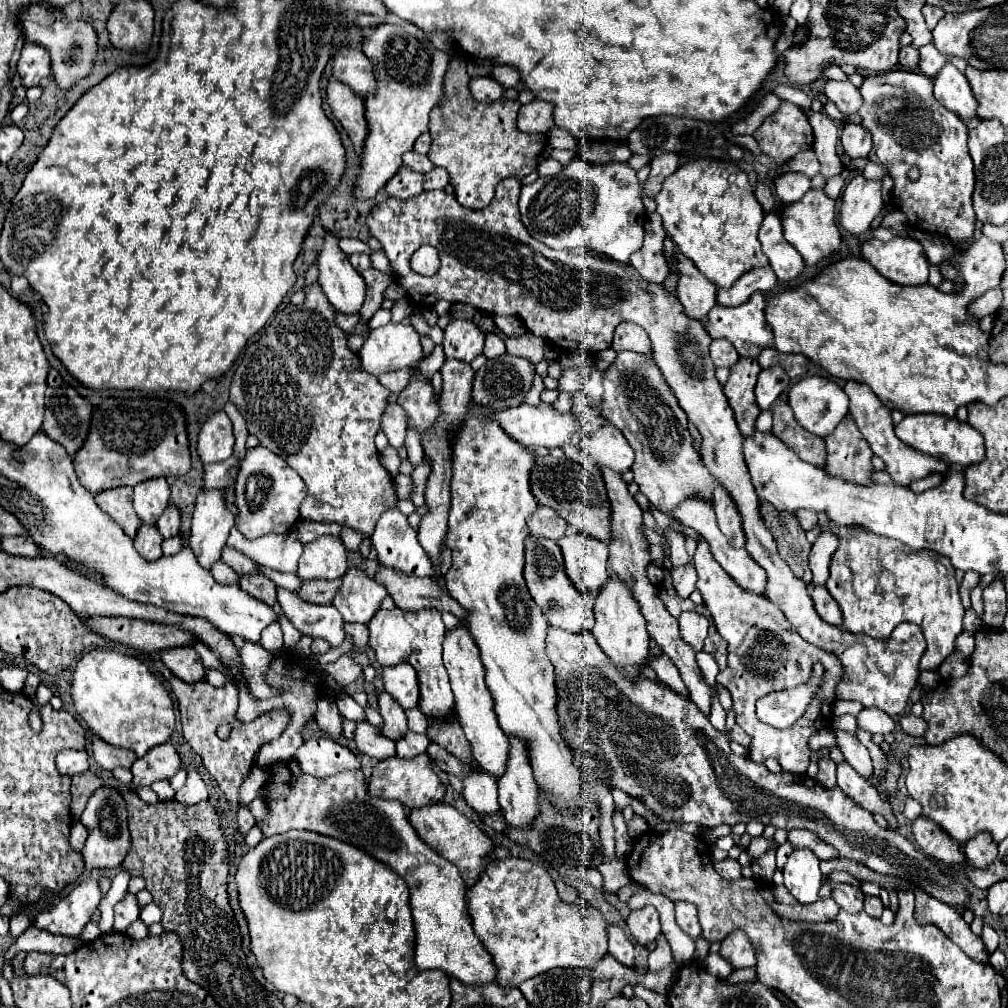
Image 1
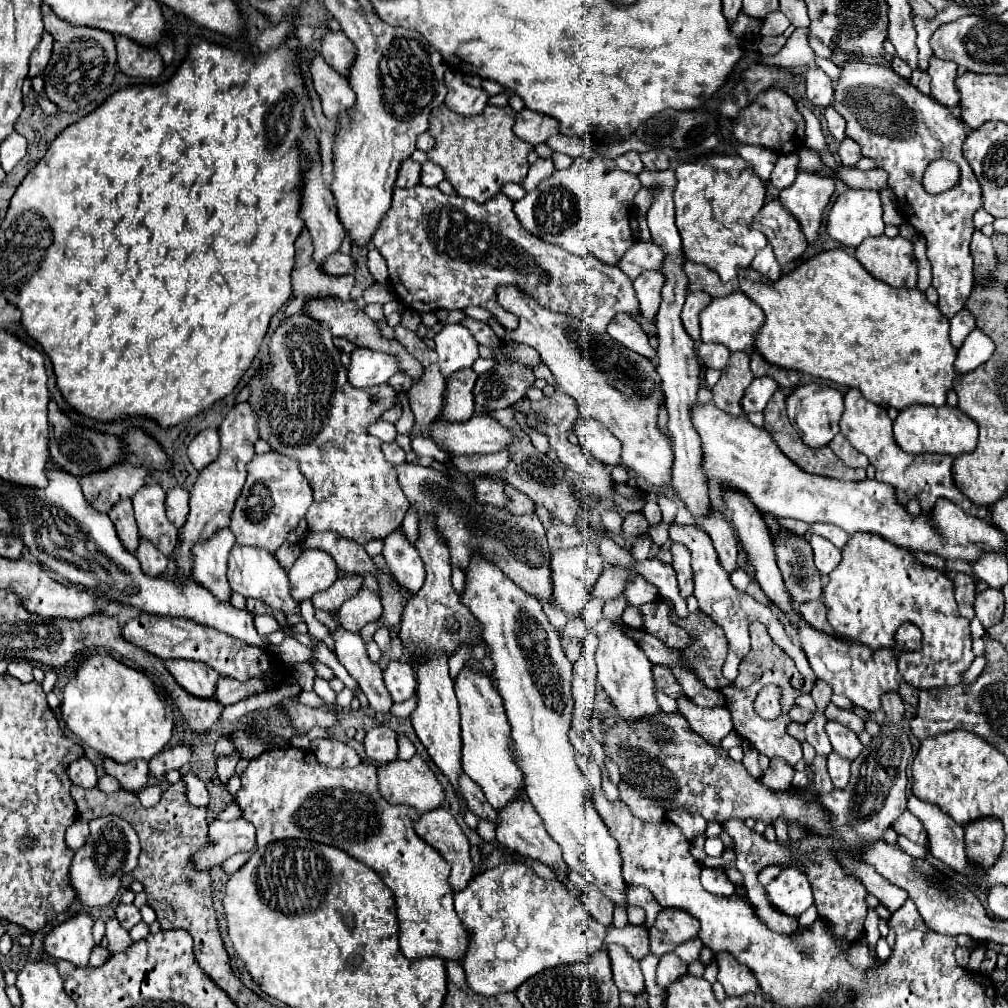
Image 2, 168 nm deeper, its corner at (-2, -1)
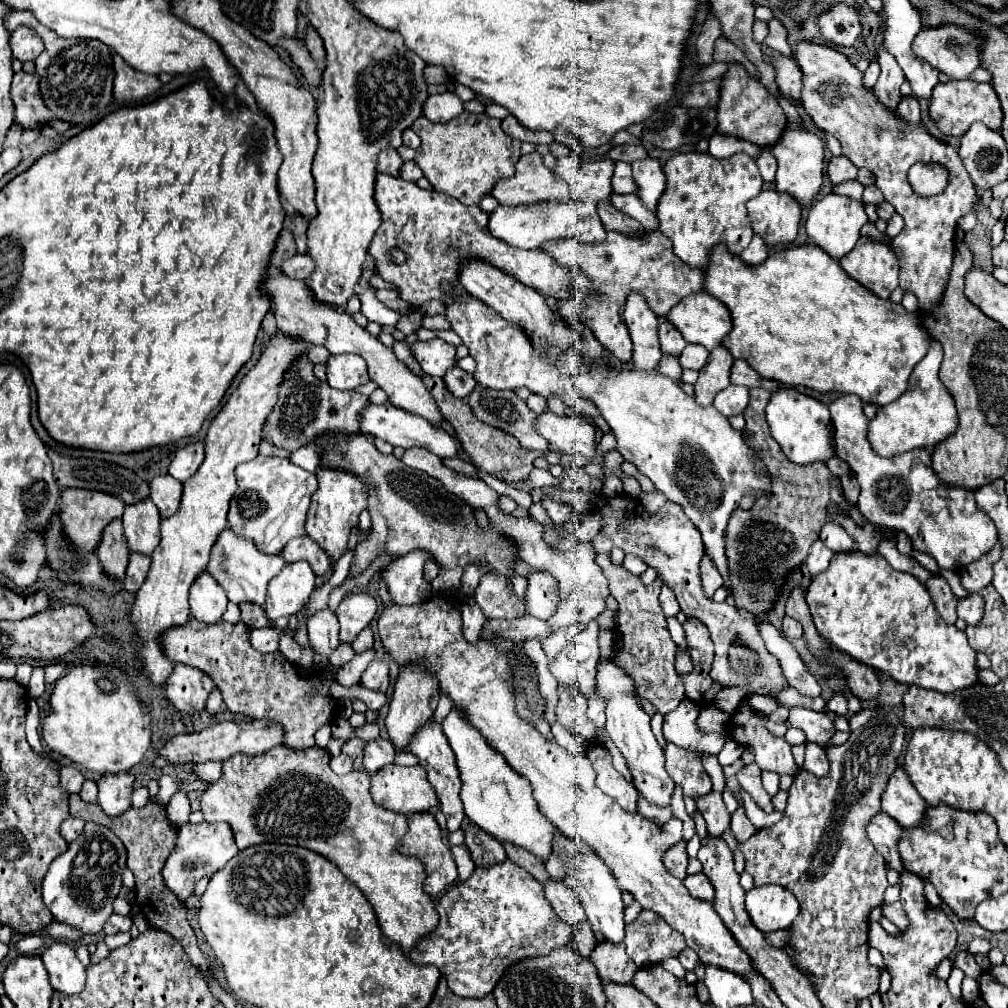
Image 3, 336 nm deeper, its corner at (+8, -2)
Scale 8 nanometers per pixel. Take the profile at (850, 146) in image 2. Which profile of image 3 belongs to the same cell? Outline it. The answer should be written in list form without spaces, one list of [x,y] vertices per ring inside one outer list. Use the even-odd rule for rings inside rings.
[[[843,155],[841,157],[833,157],[829,161],[829,165],[827,165],[827,175],[829,175],[829,181],[833,183],[831,187],[835,187],[839,183],[857,179],[857,167],[849,159],[845,159]]]

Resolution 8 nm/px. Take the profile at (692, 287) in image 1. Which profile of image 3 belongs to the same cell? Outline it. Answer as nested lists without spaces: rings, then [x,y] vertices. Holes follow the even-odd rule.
[[[659,317],[659,343],[661,343],[663,355],[681,355],[681,351],[687,345],[681,333],[663,317]]]

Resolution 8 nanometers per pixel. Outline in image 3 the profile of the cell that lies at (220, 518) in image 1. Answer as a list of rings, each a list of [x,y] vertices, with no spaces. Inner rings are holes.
[[[205,571],[189,591],[191,615],[203,623],[219,623],[227,611],[227,595],[219,583]]]

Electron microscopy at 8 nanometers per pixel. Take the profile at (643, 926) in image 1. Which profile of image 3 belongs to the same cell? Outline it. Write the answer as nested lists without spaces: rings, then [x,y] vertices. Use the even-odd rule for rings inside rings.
[[[599,943],[595,945],[589,961],[597,967],[597,975],[603,985],[607,983],[631,983],[637,967],[631,963],[625,947]]]

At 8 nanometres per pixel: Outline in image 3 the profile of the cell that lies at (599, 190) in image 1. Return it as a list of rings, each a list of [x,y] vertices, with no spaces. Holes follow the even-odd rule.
[[[573,155],[561,157],[555,167],[555,175],[565,179],[571,187],[573,201],[569,203],[537,203],[537,205],[499,205],[489,215],[489,231],[493,237],[501,239],[503,243],[519,249],[535,249],[543,245],[549,239],[559,237],[575,237],[585,243],[595,243],[605,239],[603,223],[597,215],[597,203],[611,197],[611,175],[613,175],[615,163],[611,159],[605,161],[593,161],[593,163],[577,163]]]

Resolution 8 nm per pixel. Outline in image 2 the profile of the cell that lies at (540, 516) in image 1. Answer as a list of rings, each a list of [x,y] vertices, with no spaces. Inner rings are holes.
[[[507,486],[507,494],[511,496],[511,504],[507,506],[509,512],[513,512],[513,514],[517,514],[517,516],[535,512],[535,504],[533,504],[525,494],[521,494],[519,490],[515,490],[513,486]]]

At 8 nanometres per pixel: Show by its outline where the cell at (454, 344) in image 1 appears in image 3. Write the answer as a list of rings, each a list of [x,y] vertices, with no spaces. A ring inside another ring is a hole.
[[[439,337],[431,341],[415,341],[411,345],[411,353],[429,375],[443,377],[445,371],[455,365],[455,347]]]

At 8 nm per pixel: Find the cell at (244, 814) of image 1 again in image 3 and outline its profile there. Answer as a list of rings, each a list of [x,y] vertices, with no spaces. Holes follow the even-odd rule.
[[[185,823],[177,831],[175,849],[171,851],[171,855],[167,857],[167,863],[163,867],[163,883],[169,891],[173,891],[177,895],[177,899],[181,903],[185,903],[187,897],[193,893],[195,883],[201,877],[213,875],[227,863],[227,859],[233,859],[237,853],[239,853],[239,849],[235,845],[233,831],[227,823],[199,823],[199,825]]]

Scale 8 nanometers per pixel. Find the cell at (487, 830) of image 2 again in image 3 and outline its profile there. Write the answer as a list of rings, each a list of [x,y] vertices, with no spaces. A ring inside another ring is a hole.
[[[465,845],[451,847],[451,851],[459,867],[459,881],[463,883],[451,887],[439,899],[435,907],[439,925],[427,937],[419,939],[407,957],[417,965],[435,965],[455,995],[485,997],[515,961],[549,955],[553,949],[567,945],[571,927],[555,917],[543,895],[543,885],[523,867],[507,859],[491,867],[475,869]]]

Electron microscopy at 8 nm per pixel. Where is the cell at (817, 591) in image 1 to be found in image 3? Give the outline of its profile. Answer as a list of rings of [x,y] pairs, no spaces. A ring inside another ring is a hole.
[[[785,617],[785,619],[783,619],[783,635],[789,637],[789,639],[793,639],[793,637],[801,637],[801,635],[803,635],[803,627],[801,627],[801,623],[795,621],[795,619],[791,619],[791,617]]]

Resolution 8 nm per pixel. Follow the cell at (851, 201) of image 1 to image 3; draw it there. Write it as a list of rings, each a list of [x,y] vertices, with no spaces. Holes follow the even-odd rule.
[[[829,193],[811,205],[811,209],[807,213],[807,221],[805,221],[805,231],[813,239],[815,245],[823,247],[823,251],[827,255],[831,255],[833,259],[841,259],[843,255],[847,255],[855,247],[857,239],[861,237],[859,231],[865,223],[867,223],[867,215],[863,211],[861,201],[853,201],[849,197]]]

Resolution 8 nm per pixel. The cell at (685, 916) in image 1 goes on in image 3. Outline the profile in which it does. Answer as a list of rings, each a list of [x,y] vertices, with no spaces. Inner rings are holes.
[[[643,911],[631,925],[627,925],[625,949],[641,969],[661,963],[667,957],[677,957],[685,949],[685,941],[683,935],[671,929],[659,915]]]

